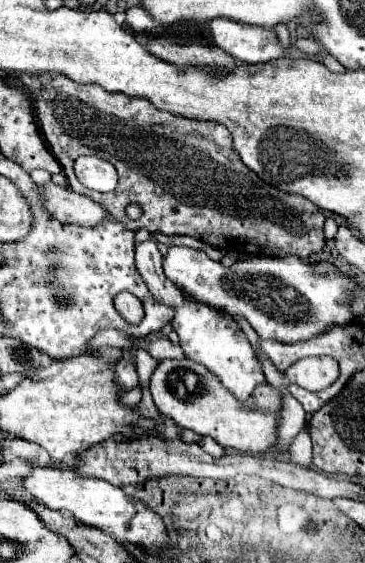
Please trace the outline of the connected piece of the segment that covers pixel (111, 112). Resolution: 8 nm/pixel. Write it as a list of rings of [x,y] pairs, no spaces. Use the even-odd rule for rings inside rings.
[[[56,75],[48,87],[42,87],[42,95],[34,99],[34,107],[50,151],[52,155],[56,155],[62,171],[66,173],[72,191],[72,163],[76,161],[76,157],[98,155],[116,167],[120,177],[116,191],[108,195],[84,191],[84,195],[104,205],[106,213],[112,219],[124,223],[132,231],[146,227],[150,233],[162,231],[164,235],[190,235],[222,251],[268,257],[296,255],[298,259],[306,259],[312,253],[320,253],[326,245],[324,213],[316,209],[316,205],[310,203],[306,197],[282,193],[260,181],[256,173],[244,167],[244,163],[238,159],[232,149],[232,139],[228,137],[228,131],[220,125],[174,117],[172,113],[158,111],[154,105],[150,105],[148,99],[124,97],[122,93],[104,93],[98,85],[80,85],[60,75]],[[128,203],[138,203],[142,207],[142,217],[136,223],[126,217]]]

